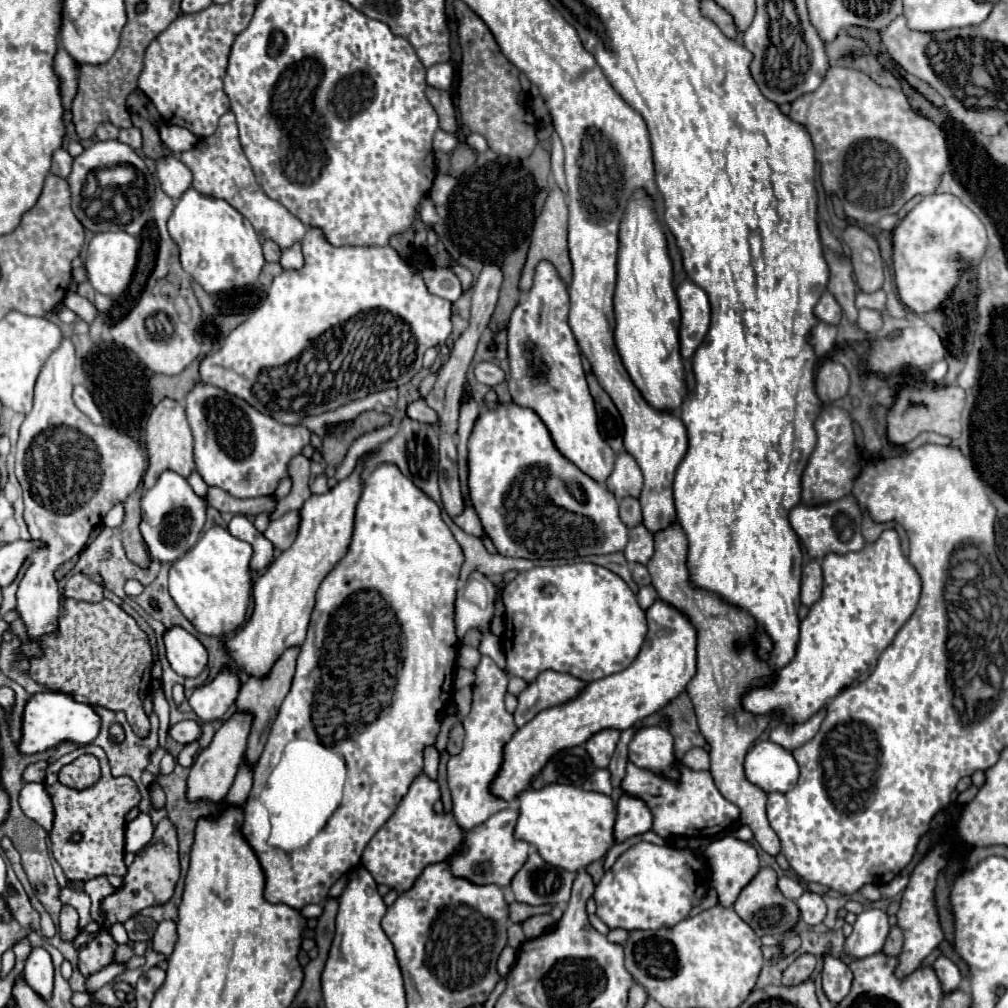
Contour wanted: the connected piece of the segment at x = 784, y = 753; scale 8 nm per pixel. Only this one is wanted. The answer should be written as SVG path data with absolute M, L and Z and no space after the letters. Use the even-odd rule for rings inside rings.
M757 741L745 757L745 775L765 793L785 793L795 787L799 765L785 747L773 741Z

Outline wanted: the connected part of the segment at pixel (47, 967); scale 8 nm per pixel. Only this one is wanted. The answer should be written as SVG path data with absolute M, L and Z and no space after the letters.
M37 947L31 951L27 963L25 963L25 981L27 985L43 997L43 1001L51 999L51 991L54 987L54 966L51 957L45 949Z

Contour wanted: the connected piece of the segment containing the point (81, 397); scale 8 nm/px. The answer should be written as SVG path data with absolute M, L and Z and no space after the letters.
M77 385L77 387L73 389L73 401L75 401L77 409L79 409L81 413L85 413L95 425L105 425L105 419L103 419L99 407L95 405L91 393L89 393L83 385Z

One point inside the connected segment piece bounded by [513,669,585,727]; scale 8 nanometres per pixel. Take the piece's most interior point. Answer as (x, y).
(551, 688)

